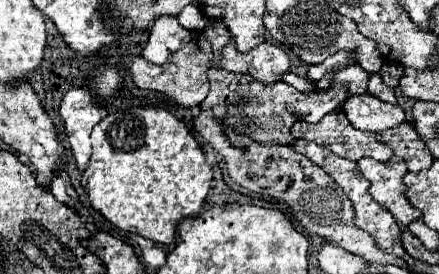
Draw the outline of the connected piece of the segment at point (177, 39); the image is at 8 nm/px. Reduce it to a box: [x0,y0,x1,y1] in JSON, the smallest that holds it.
[143,17,191,65]

